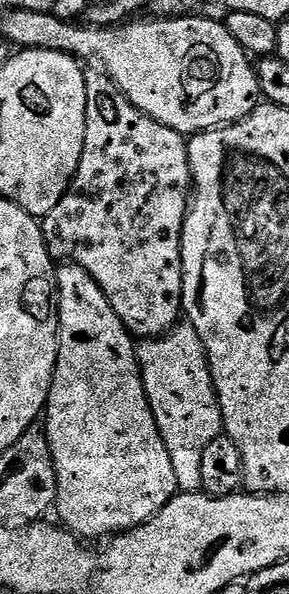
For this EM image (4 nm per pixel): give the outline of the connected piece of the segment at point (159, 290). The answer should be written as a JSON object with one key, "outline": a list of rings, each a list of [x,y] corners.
{"outline":[[[89,71],[86,75],[86,142],[82,146],[82,162],[78,162],[78,170],[72,179],[72,185],[66,190],[62,202],[50,210],[50,214],[43,217],[42,227],[44,241],[49,249],[57,257],[67,258],[71,263],[82,266],[98,282],[102,294],[114,306],[114,314],[122,318],[122,322],[128,327],[129,332],[136,338],[155,338],[171,332],[176,327],[182,316],[180,299],[182,298],[182,254],[180,253],[180,235],[184,229],[184,219],[188,217],[188,206],[192,187],[192,171],[190,170],[190,158],[188,157],[188,140],[185,133],[175,132],[166,126],[162,126],[154,118],[142,114],[130,103],[116,88],[116,84],[103,71]]]}

